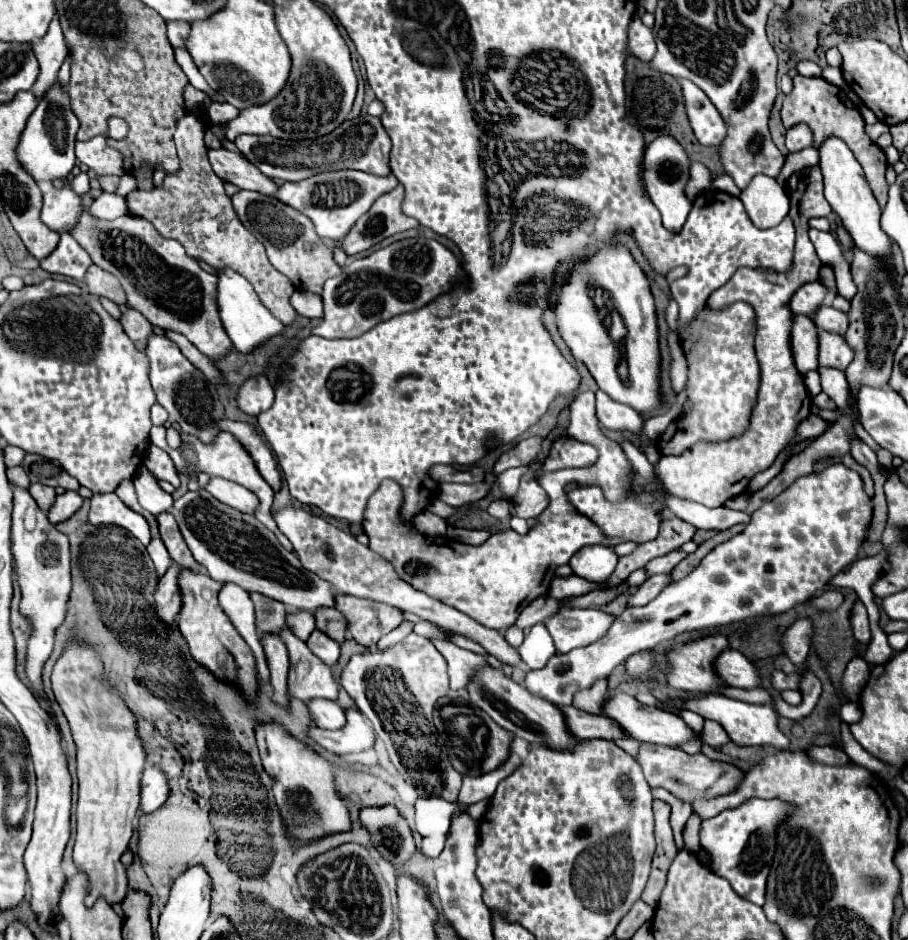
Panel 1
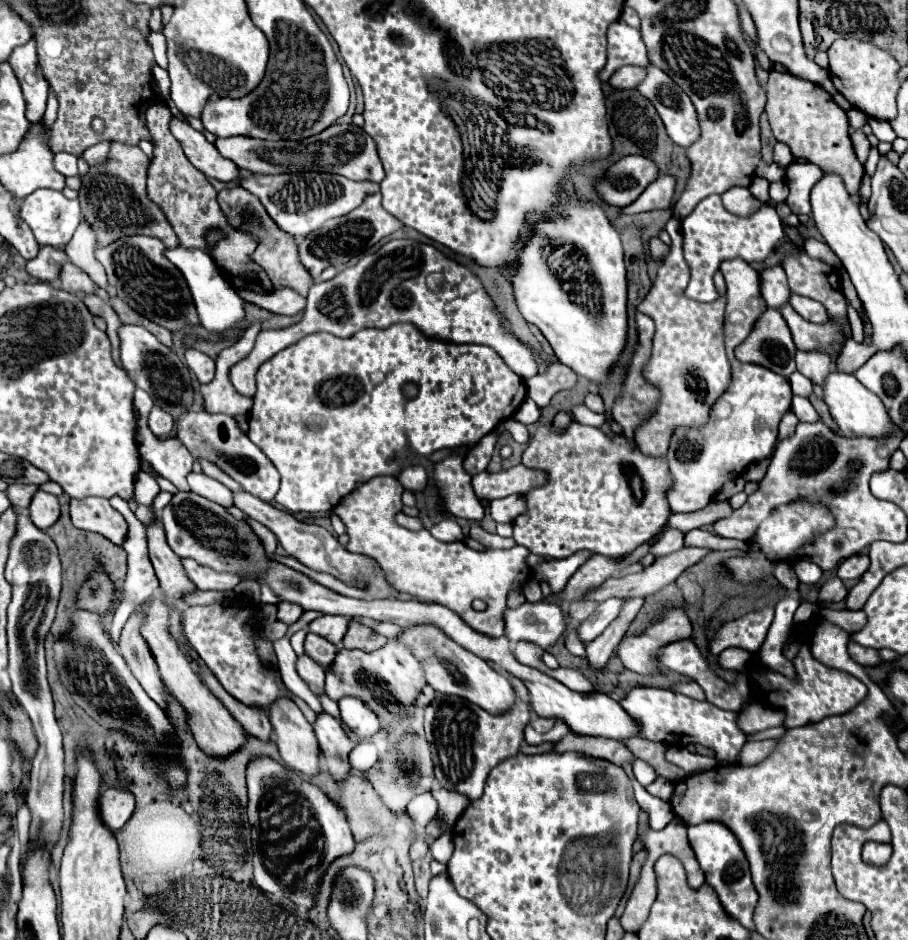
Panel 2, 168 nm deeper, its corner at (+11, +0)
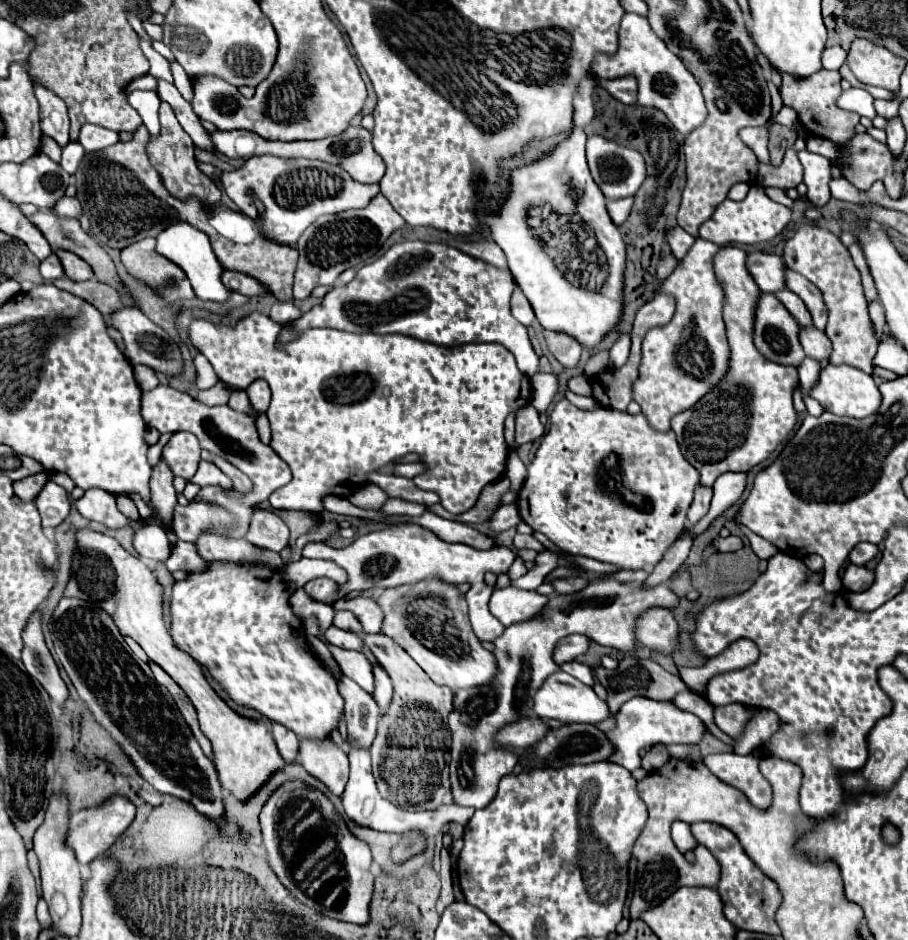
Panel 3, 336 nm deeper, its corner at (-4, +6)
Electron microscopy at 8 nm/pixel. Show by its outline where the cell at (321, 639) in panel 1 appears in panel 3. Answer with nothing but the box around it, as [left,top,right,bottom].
[325,626,363,652]

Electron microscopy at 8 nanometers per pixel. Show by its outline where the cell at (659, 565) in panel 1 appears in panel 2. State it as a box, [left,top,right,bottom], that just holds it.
[650,530,684,558]

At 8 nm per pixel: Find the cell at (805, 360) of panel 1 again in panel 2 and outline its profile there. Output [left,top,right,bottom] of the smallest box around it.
[736,308,796,376]

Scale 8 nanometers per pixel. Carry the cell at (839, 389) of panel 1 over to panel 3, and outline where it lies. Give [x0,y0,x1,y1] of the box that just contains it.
[799,326,831,362]

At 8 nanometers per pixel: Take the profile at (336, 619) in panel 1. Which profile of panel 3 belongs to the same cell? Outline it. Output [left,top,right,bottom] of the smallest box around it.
[333,610,361,634]

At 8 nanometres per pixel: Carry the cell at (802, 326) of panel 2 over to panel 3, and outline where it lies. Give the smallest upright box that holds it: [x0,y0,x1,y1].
[775,288,813,326]

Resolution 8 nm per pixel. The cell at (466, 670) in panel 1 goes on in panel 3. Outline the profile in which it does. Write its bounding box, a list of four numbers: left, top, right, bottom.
[341,596,381,634]

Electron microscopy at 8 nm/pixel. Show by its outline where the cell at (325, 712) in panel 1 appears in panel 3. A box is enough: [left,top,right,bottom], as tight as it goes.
[343,750,473,832]

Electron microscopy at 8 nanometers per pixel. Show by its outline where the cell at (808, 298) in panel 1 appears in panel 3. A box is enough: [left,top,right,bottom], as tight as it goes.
[747,252,785,294]

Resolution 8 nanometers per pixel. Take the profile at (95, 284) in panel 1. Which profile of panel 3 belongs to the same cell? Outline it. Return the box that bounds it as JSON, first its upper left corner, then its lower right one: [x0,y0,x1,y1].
[55,250,95,282]

